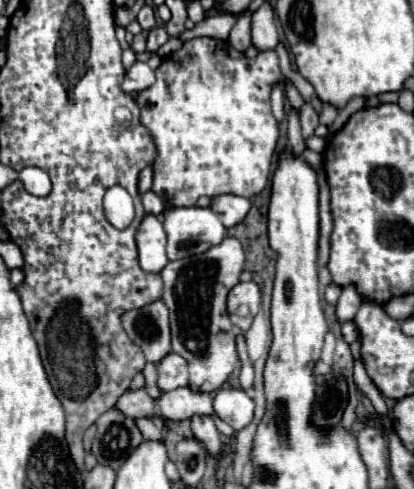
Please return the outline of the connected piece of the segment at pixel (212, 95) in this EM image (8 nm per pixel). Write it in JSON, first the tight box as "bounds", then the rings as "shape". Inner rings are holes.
{"bounds":[136,37,282,207],"shape":[[[196,37],[184,43],[184,47],[176,53],[170,53],[168,57],[164,57],[162,65],[156,69],[156,83],[152,87],[148,87],[146,91],[138,93],[136,101],[140,105],[140,113],[142,113],[142,123],[146,123],[148,131],[154,135],[154,143],[158,147],[158,157],[154,161],[154,185],[152,191],[162,197],[162,201],[166,203],[166,207],[192,207],[196,203],[196,199],[200,195],[222,195],[222,193],[232,193],[232,195],[246,195],[252,197],[256,193],[260,193],[266,183],[268,183],[268,173],[270,173],[270,163],[276,151],[276,141],[278,141],[278,121],[272,115],[270,109],[270,89],[274,83],[280,83],[282,73],[278,67],[278,55],[276,51],[260,51],[254,59],[250,57],[240,57],[240,59],[232,59],[228,57],[228,51],[224,47],[222,41],[218,39],[210,39],[210,37]]]}

